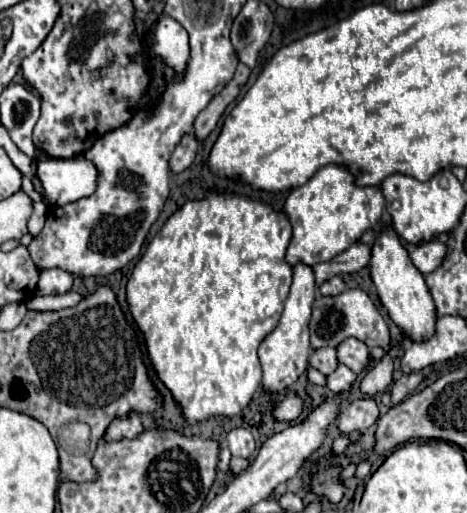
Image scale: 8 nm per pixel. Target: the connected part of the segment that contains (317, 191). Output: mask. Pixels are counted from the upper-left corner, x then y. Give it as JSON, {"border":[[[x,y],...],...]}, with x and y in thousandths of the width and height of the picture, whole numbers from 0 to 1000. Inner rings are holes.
{"border":[[[696,324],[675,335],[649,363],[623,370],[610,390],[606,413],[619,421],[627,441],[623,472],[615,480],[610,507],[632,519],[640,511],[657,519],[675,519],[683,511],[704,511],[713,499],[739,491],[752,476],[769,468],[769,460],[807,441],[824,405],[820,374],[803,363],[769,366],[756,355],[756,343],[730,324]]]}

